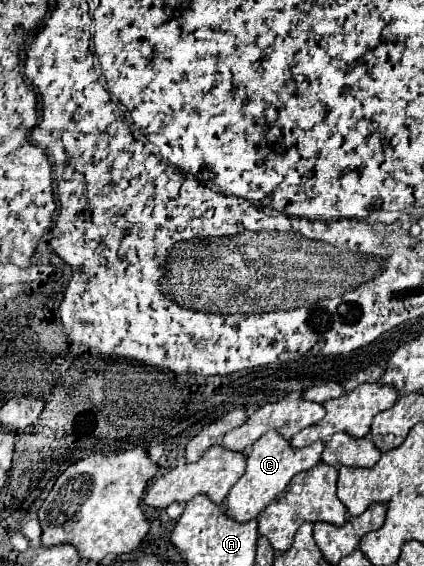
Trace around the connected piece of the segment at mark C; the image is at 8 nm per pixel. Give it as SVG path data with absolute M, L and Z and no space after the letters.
M269 431L257 443L253 443L249 455L247 455L247 469L245 475L237 481L235 487L231 487L227 495L227 515L239 521L255 519L291 481L293 475L307 471L321 463L321 453L325 449L325 441L315 441L305 449L293 449L291 441L285 439L279 431Z

